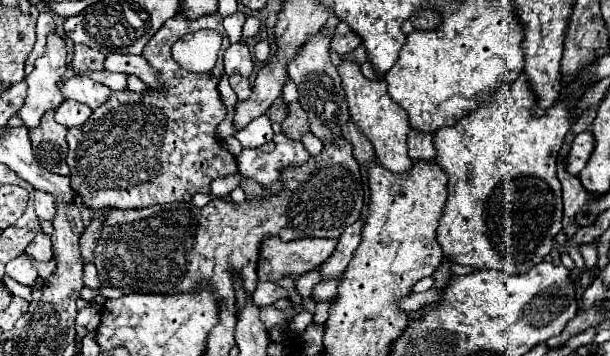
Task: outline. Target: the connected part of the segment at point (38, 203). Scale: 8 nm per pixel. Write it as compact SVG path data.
M34 189L34 207L36 207L36 213L38 213L40 219L52 221L52 217L54 217L54 197L50 193Z

